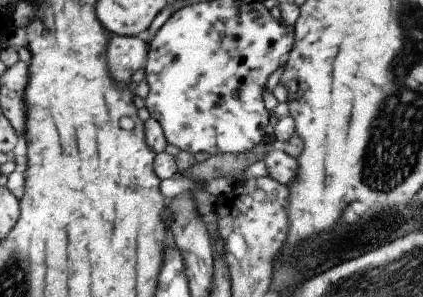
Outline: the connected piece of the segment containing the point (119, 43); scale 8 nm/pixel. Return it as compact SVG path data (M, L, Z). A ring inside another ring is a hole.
M111 34L105 45L105 59L109 77L115 83L128 83L131 75L145 65L148 44L137 36L118 36Z

